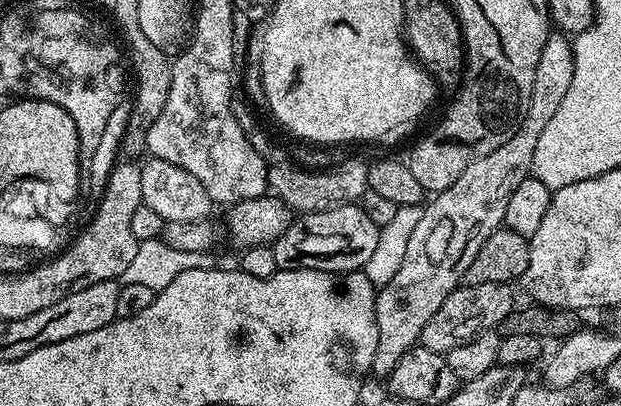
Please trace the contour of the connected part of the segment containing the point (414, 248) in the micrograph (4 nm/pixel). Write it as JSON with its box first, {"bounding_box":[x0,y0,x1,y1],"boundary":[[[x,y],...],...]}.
{"bounding_box":[373,32,574,379],"boundary":[[[551,32],[550,37],[544,43],[544,51],[540,51],[540,63],[536,63],[536,79],[532,83],[532,99],[528,99],[528,111],[512,139],[496,151],[488,151],[452,187],[448,187],[443,193],[433,194],[429,198],[428,204],[423,208],[420,215],[420,223],[416,226],[416,231],[412,231],[412,239],[408,239],[408,251],[404,254],[404,263],[400,263],[400,271],[377,290],[374,298],[376,307],[376,355],[374,356],[373,376],[382,379],[389,378],[392,367],[400,363],[400,355],[404,355],[408,350],[414,348],[420,342],[420,331],[424,331],[424,326],[428,324],[428,319],[436,315],[440,303],[452,295],[452,291],[463,284],[462,276],[464,271],[468,271],[468,263],[476,259],[476,251],[484,247],[484,239],[492,235],[505,222],[508,211],[508,199],[512,199],[512,191],[524,183],[526,177],[532,173],[532,155],[536,155],[536,143],[540,143],[540,135],[544,127],[552,120],[552,115],[556,115],[556,110],[564,99],[564,94],[568,92],[569,85],[572,84],[572,71],[574,70],[574,46],[569,36],[561,32]]]}

